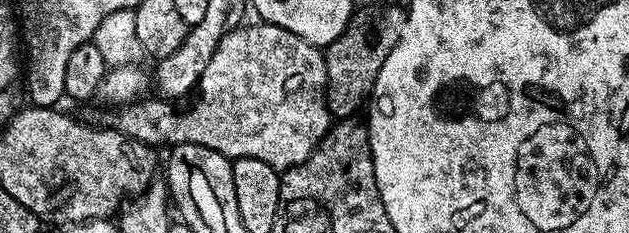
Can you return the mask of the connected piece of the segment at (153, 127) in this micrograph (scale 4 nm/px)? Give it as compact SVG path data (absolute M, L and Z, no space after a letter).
M258 21L257 26L249 25L242 24L236 30L227 32L223 40L219 40L215 56L211 56L203 76L197 81L195 93L188 99L189 106L181 106L176 110L173 107L176 105L169 100L138 100L112 111L112 129L150 148L158 148L164 142L169 148L190 142L211 148L230 160L263 160L263 164L272 166L278 172L284 172L307 160L331 125L329 105L325 99L325 55L307 40L295 36L295 32L287 32L287 28L262 21Z

